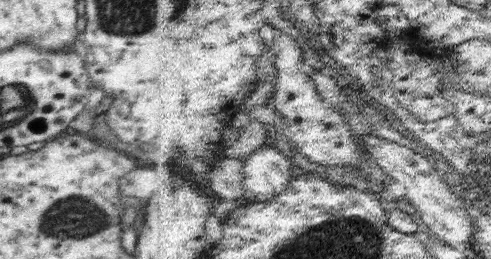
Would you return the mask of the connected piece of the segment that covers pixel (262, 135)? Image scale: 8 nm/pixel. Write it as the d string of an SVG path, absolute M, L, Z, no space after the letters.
M250 116L249 125L241 130L239 140L232 147L226 148L227 158L242 159L247 163L264 147L266 139L268 131L264 129L264 123Z

